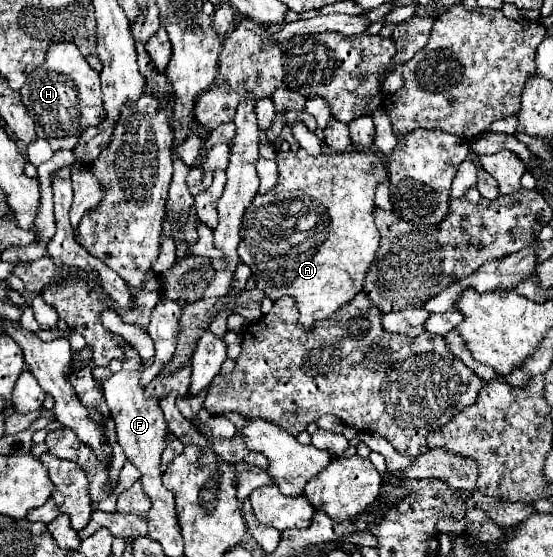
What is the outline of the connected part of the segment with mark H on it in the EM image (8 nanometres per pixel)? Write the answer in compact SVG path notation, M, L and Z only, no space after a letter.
M67 41L51 43L45 63L27 77L21 99L35 121L37 137L47 139L53 151L75 149L79 133L101 123L103 95L99 89L99 73L93 71L79 49Z

